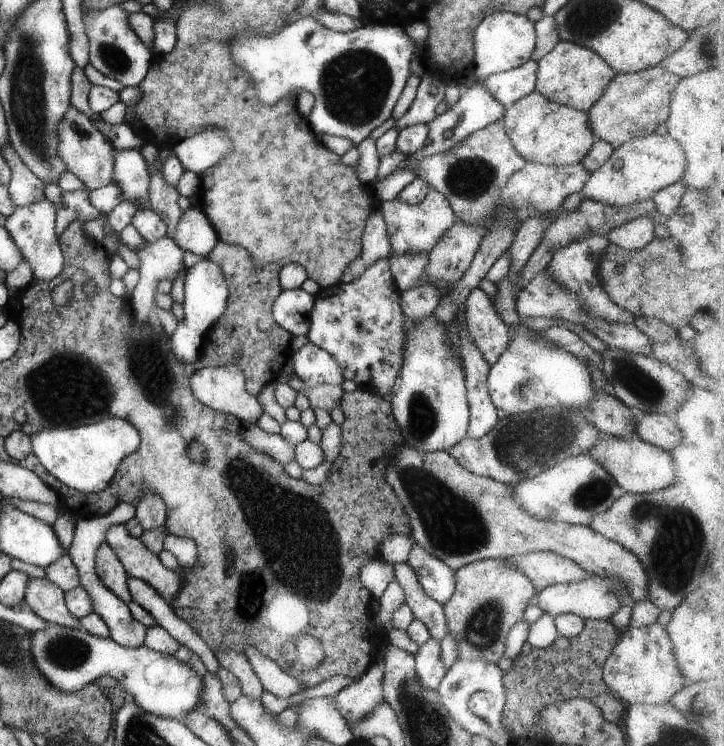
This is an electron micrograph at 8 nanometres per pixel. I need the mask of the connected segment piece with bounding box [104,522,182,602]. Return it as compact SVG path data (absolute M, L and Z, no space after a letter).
M124 522L111 524L105 530L104 541L114 550L128 576L143 580L167 602L177 596L182 576L164 567L157 554L149 552L139 538L127 532Z

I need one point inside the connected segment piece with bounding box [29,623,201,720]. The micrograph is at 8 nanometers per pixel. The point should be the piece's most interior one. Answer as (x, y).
(69, 658)

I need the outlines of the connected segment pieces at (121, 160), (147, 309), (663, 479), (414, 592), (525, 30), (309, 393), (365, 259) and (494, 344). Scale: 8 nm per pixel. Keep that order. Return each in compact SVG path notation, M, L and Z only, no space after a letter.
M113 147L113 174L111 180L117 184L121 190L123 200L133 202L137 210L149 208L149 172L146 169L145 160L141 156L140 150L127 148L127 150L117 150Z
M165 235L161 238L157 238L157 240L153 240L153 242L145 241L145 246L143 246L143 248L137 248L137 250L132 251L138 256L140 265L138 268L139 279L129 299L131 316L133 316L135 324L151 324L156 286L158 282L163 279L167 278L173 282L173 280L179 276L179 270L185 268L181 258L181 256L183 256L183 251L171 238L167 238Z
M599 435L595 446L589 448L585 455L591 456L615 480L624 493L650 493L678 484L675 480L675 464L670 454L639 438L627 440L627 438Z
M407 563L392 564L394 579L401 586L404 603L409 606L415 618L427 628L430 637L439 641L447 633L447 624L442 604L431 600L419 584L413 568Z
M509 11L489 13L477 24L473 31L473 66L472 71L480 79L490 74L506 71L531 59L535 44L534 22L525 15Z
M295 375L287 380L287 384L295 392L305 394L305 398L309 400L309 407L312 409L319 408L327 412L340 403L340 398L344 393L341 385L316 384L315 386L307 386Z
M378 205L371 209L367 220L365 220L365 228L362 234L361 254L355 256L355 260L349 262L349 266L343 270L343 274L339 276L339 283L349 284L353 282L357 276L363 274L363 270L377 262L379 258L388 258L391 247L389 246L389 236L387 236L387 227Z
M479 287L473 288L464 301L467 332L473 338L473 344L481 352L483 360L493 366L503 350L509 346L511 328L501 322L499 314L487 296Z

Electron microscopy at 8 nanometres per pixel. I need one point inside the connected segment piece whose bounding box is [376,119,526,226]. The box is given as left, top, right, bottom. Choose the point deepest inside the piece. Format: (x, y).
(470, 174)

